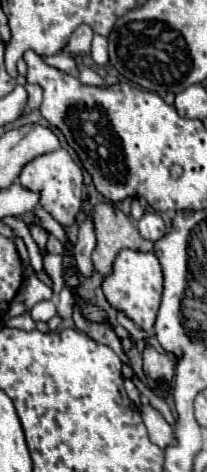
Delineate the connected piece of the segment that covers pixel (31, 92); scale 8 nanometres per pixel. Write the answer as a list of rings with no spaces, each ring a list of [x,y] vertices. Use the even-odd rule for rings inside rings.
[[[26,83],[26,91],[28,91],[26,113],[30,113],[32,109],[40,107],[40,103],[42,103],[42,87],[40,85],[32,85],[32,83]]]

